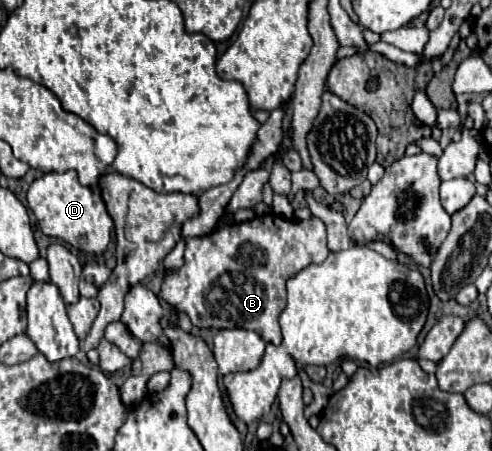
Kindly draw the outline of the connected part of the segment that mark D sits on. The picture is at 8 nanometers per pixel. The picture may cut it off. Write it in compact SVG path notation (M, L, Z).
M75 171L65 173L45 173L37 177L27 191L27 203L33 215L37 217L39 229L49 235L57 237L75 249L81 249L85 253L103 253L103 249L109 243L113 221L107 213L107 207L101 199L99 191L91 191L89 187L83 187L77 179Z

